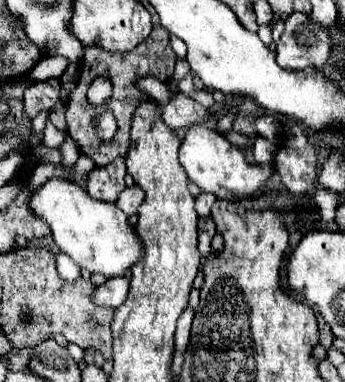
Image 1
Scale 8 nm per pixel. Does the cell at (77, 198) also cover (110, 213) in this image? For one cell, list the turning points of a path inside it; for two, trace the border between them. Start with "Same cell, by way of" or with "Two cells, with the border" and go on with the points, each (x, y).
Same cell, by way of (93, 213)

